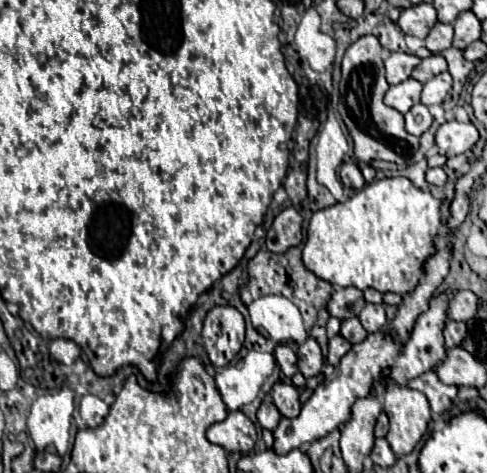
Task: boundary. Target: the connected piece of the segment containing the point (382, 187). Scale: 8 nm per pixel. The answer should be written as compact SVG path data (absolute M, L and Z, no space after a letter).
M383 178L383 180L375 180L371 184L367 184L365 188L361 188L359 192L355 192L347 202L343 204L335 204L335 206L329 206L329 208L323 208L323 210L317 210L313 216L311 216L311 222L309 222L309 228L307 228L307 242L303 246L303 264L321 280L329 282L329 284L337 284L337 286L355 286L359 290L367 290L367 288L375 288L379 290L381 294L385 292L395 292L395 294L405 294L405 292L411 292L417 282L421 280L423 276L423 268L421 264L427 260L427 256L431 256L435 252L435 238L437 238L437 232L441 228L441 200L433 198L429 192L423 192L419 190L417 186L413 186L411 180L407 178Z

